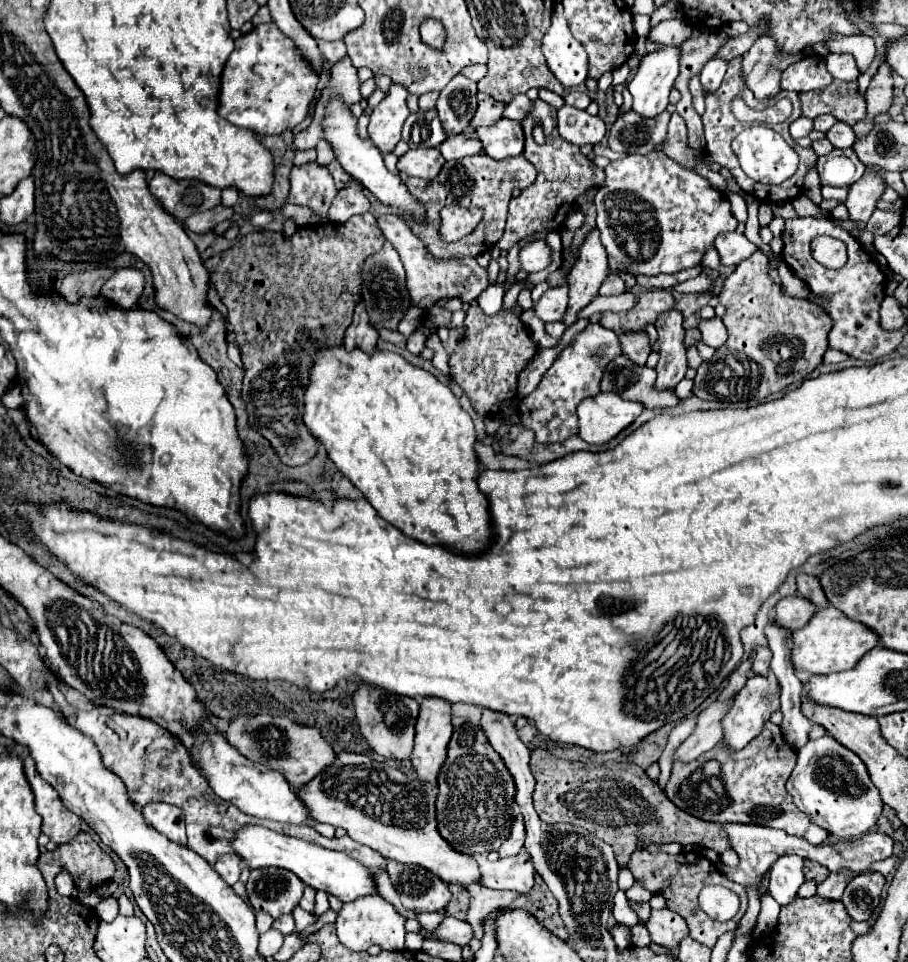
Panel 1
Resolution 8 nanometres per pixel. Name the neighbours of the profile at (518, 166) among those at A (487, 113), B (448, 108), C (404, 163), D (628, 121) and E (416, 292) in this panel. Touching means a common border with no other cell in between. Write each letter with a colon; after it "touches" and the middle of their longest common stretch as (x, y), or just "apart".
A: apart
B: apart
C: touches (426, 178)
D: apart
E: touches (429, 250)

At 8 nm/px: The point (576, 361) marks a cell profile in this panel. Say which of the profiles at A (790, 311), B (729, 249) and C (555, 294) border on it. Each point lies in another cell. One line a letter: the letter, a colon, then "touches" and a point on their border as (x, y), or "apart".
A: apart
B: apart
C: apart

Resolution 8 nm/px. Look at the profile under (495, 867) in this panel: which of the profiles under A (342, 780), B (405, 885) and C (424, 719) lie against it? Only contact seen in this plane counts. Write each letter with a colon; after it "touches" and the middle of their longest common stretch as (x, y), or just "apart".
A: touches (478, 867)
B: apart
C: apart

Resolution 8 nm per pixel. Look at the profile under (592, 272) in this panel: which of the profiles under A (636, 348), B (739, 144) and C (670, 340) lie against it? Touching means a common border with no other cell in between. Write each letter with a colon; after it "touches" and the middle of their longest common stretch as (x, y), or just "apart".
A: apart
B: apart
C: apart

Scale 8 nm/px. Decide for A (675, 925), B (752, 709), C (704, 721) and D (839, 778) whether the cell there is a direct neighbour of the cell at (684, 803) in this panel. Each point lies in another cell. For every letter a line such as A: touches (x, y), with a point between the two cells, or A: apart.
A: apart
B: touches (748, 743)
C: touches (699, 754)
D: touches (796, 805)

